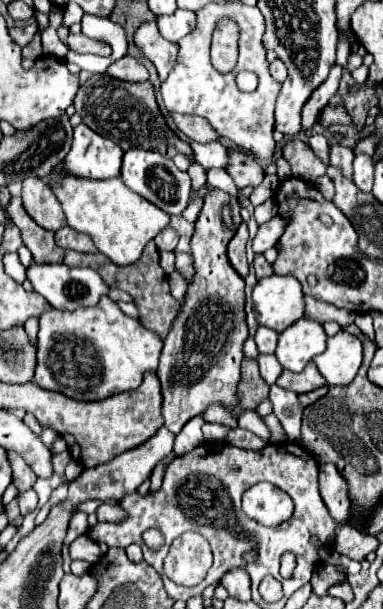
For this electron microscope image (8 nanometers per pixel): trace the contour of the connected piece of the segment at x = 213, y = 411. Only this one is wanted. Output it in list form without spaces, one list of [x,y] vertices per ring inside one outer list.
[[[209,405],[203,413],[201,413],[201,417],[205,419],[205,423],[223,423],[223,425],[227,425],[227,427],[237,427],[237,421],[235,421],[235,417],[231,417],[231,413],[227,413],[227,409],[223,409],[221,405]]]

